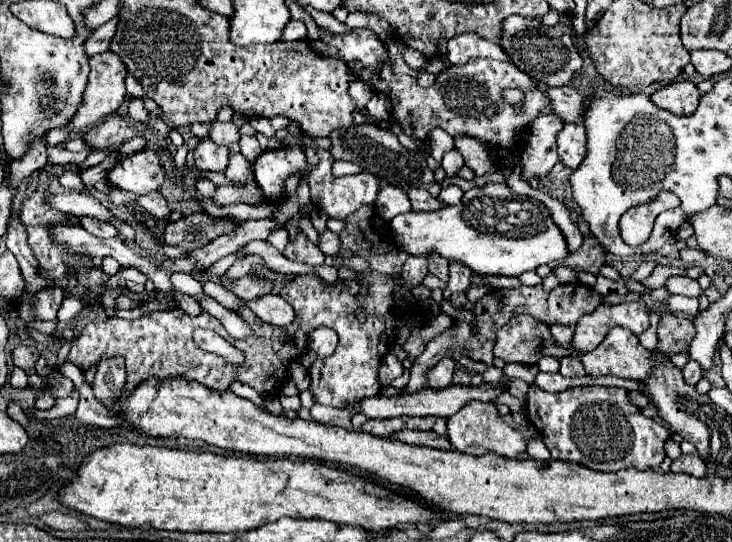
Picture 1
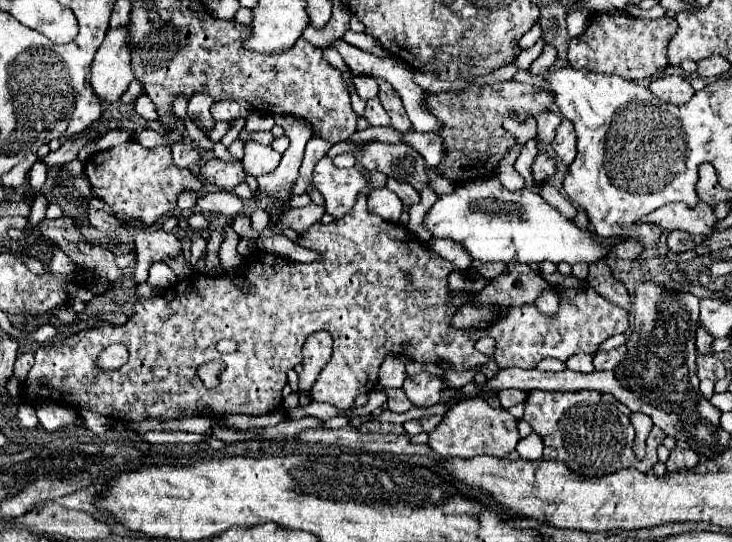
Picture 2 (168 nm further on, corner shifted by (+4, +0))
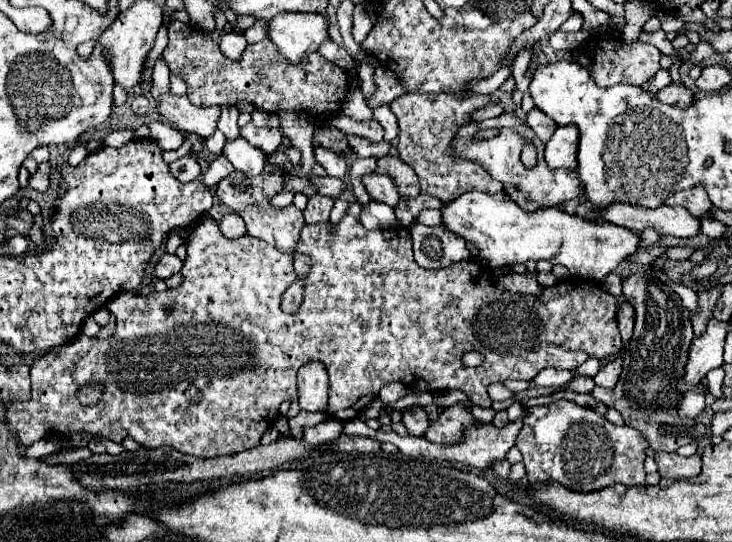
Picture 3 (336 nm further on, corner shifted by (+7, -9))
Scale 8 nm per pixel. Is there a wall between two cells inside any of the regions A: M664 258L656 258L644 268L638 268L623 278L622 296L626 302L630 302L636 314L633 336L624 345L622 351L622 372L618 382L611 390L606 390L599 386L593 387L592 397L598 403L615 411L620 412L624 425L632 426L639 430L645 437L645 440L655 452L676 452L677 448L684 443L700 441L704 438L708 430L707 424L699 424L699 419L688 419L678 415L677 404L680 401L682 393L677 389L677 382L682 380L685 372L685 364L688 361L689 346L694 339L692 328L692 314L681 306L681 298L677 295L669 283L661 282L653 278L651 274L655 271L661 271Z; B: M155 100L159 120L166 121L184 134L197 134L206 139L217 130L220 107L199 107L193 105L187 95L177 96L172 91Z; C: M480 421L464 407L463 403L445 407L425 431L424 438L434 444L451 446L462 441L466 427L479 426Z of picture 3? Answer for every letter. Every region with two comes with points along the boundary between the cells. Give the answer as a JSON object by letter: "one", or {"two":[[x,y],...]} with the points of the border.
{"A":"one","B":"one","C":"one"}

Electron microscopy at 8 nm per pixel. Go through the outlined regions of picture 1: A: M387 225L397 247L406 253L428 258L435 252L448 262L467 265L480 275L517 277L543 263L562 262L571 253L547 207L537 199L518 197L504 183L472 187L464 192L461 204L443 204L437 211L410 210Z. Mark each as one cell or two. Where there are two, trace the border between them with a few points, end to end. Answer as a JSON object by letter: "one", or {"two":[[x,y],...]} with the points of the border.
{"A":"one"}

